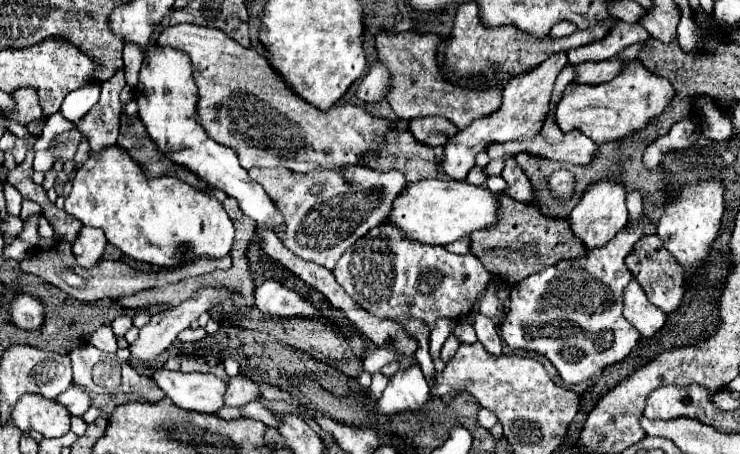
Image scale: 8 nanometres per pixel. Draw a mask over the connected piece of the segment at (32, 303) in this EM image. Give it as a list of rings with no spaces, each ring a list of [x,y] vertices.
[[[20,292],[10,298],[8,314],[16,328],[38,330],[44,324],[44,302],[28,292]]]

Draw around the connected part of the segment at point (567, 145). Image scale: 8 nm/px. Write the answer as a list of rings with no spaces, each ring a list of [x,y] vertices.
[[[580,130],[564,132],[564,138],[560,142],[548,142],[544,136],[534,138],[534,152],[540,156],[548,156],[552,160],[564,160],[564,162],[590,162],[592,154],[596,152],[596,144],[582,134]]]

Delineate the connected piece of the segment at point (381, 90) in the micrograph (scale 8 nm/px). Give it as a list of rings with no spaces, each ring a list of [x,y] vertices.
[[[378,62],[376,66],[370,68],[370,72],[362,78],[356,96],[364,102],[378,102],[382,96],[386,96],[390,88],[390,80],[388,80],[388,72],[386,68]]]

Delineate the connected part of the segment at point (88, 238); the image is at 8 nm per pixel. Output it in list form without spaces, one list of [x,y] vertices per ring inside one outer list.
[[[82,228],[78,240],[72,246],[72,252],[76,256],[76,262],[82,268],[92,268],[96,262],[102,260],[108,240],[104,238],[104,232],[100,228]]]

